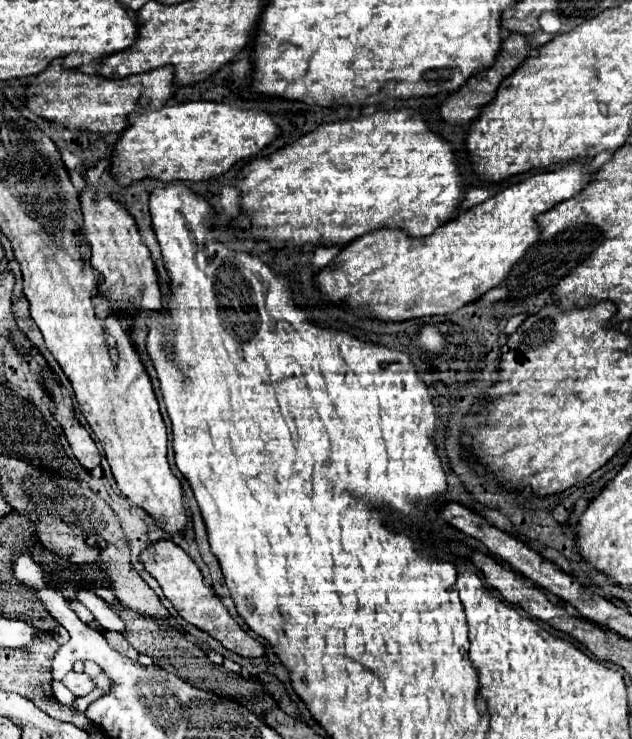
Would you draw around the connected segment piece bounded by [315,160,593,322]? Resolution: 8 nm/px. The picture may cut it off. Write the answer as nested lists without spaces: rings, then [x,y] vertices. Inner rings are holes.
[[[575,160],[557,170],[527,176],[461,212],[431,236],[413,238],[401,228],[379,228],[343,246],[339,256],[319,272],[315,284],[329,302],[345,304],[359,314],[385,322],[455,312],[499,286],[539,240],[537,216],[573,198],[591,180],[593,172],[589,172],[589,166]]]

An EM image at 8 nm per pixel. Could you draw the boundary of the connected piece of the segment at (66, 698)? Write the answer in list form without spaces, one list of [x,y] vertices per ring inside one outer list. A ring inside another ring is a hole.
[[[55,682],[53,684],[53,692],[55,692],[55,696],[57,696],[57,700],[61,702],[61,704],[73,704],[75,702],[75,698],[73,698],[73,692],[69,692],[69,688],[65,688],[63,686],[63,682]]]

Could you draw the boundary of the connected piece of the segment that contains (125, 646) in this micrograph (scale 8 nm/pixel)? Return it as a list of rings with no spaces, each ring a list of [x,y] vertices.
[[[103,630],[103,636],[107,640],[109,646],[113,646],[117,652],[121,652],[123,656],[129,656],[133,660],[137,660],[137,650],[127,642],[127,638],[121,634],[121,632],[109,632],[109,630]]]

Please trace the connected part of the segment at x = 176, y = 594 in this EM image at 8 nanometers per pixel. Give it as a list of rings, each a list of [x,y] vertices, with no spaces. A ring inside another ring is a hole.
[[[161,540],[153,546],[149,546],[143,556],[141,562],[145,564],[147,572],[161,584],[163,594],[171,600],[171,604],[175,606],[175,610],[193,626],[205,630],[207,634],[211,634],[215,640],[219,640],[227,650],[241,654],[245,658],[257,658],[265,654],[265,646],[261,642],[257,642],[255,638],[251,638],[237,622],[235,618],[229,614],[229,610],[225,608],[223,600],[213,592],[211,586],[205,584],[201,570],[197,568],[197,564],[189,558],[189,554],[177,546],[171,540]]]

